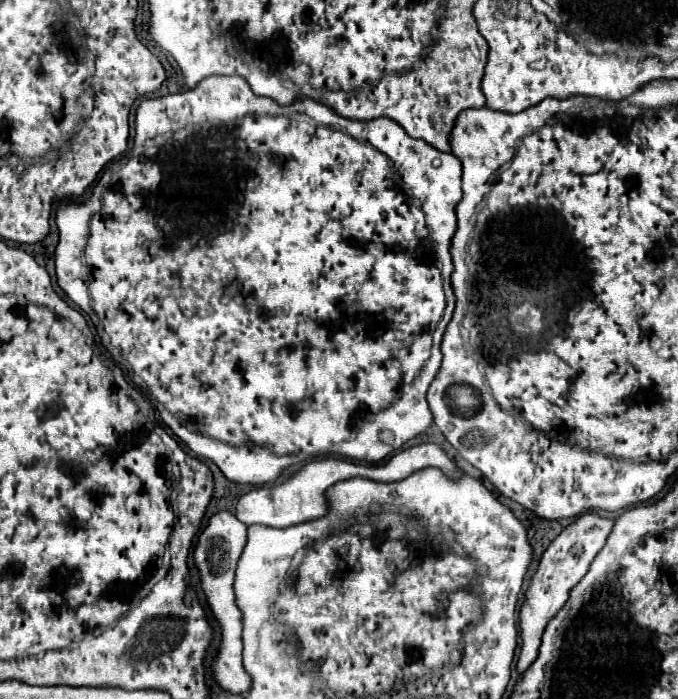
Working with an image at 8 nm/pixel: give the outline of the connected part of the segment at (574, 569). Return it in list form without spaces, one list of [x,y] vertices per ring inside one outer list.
[[[584,513],[580,515],[572,525],[568,525],[544,551],[536,573],[530,579],[530,587],[524,597],[524,605],[520,609],[520,635],[522,635],[522,651],[518,659],[518,673],[528,669],[528,665],[536,659],[540,637],[546,627],[546,623],[558,613],[558,609],[568,601],[570,589],[584,577],[584,571],[588,571],[592,559],[596,553],[604,547],[608,535],[612,533],[614,519],[602,517],[598,513]]]

